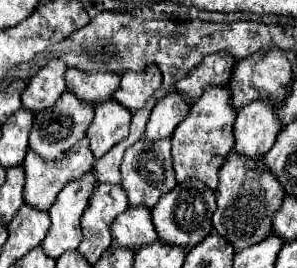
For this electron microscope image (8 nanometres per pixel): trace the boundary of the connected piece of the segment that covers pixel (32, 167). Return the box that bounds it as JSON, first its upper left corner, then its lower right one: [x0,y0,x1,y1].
[23,139,95,211]

